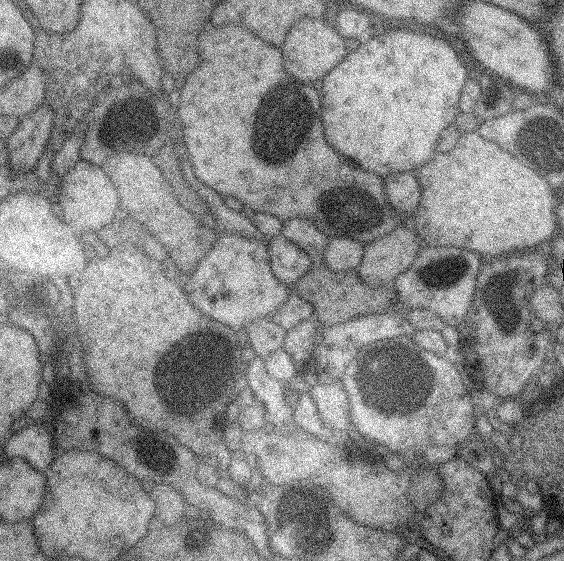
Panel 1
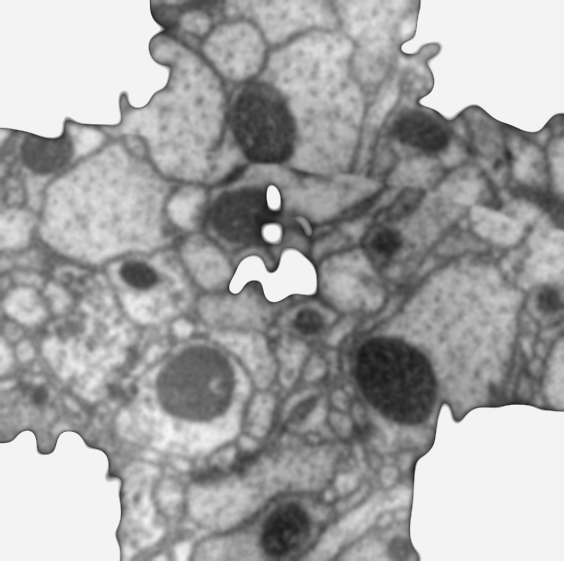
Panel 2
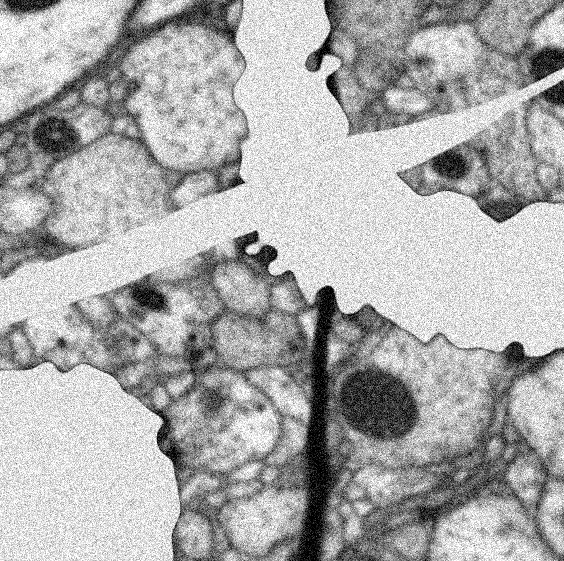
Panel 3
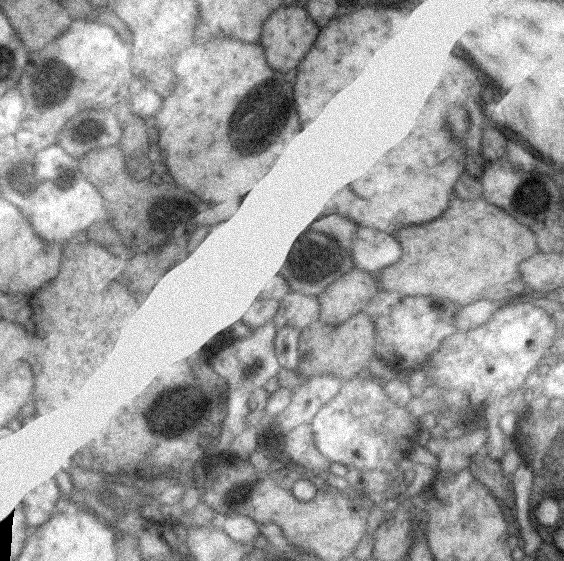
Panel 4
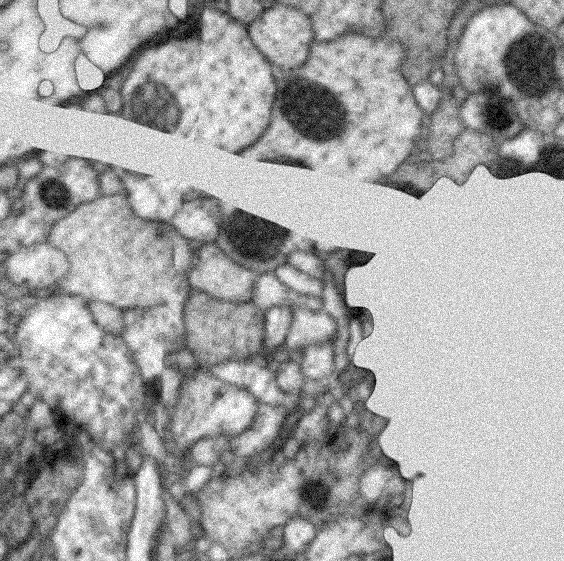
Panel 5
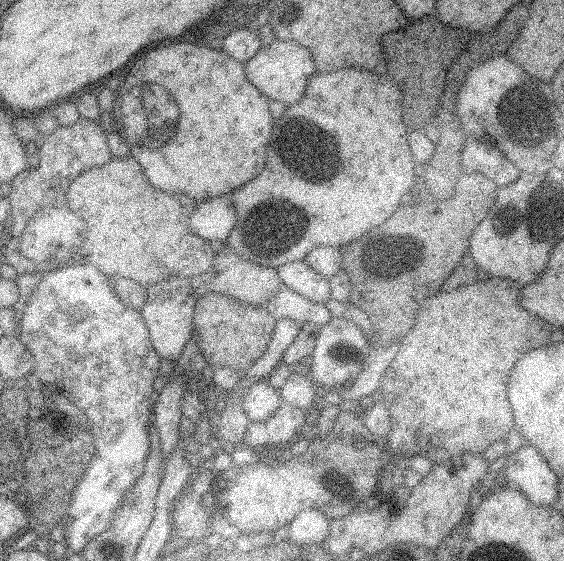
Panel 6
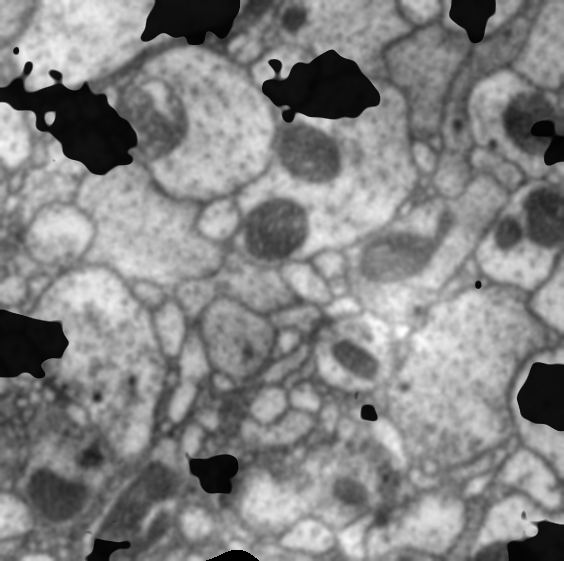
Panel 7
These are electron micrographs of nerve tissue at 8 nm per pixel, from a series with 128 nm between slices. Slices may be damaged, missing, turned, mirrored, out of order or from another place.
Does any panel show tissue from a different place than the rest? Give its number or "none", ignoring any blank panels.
none

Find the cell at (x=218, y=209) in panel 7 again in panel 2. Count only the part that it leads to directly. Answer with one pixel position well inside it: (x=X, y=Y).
(x=187, y=206)

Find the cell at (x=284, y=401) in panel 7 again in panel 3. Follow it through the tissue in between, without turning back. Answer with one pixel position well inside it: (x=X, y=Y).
(x=225, y=421)

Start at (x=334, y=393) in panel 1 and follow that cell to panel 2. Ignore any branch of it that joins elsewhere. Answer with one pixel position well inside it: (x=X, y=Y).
(x=260, y=414)

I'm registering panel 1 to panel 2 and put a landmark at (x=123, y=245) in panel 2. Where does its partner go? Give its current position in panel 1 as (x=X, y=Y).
(x=460, y=242)

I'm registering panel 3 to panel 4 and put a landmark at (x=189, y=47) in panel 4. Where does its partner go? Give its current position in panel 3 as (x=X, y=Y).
(x=349, y=41)

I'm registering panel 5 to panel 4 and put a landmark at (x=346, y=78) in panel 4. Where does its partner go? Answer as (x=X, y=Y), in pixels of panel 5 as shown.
(x=214, y=74)

